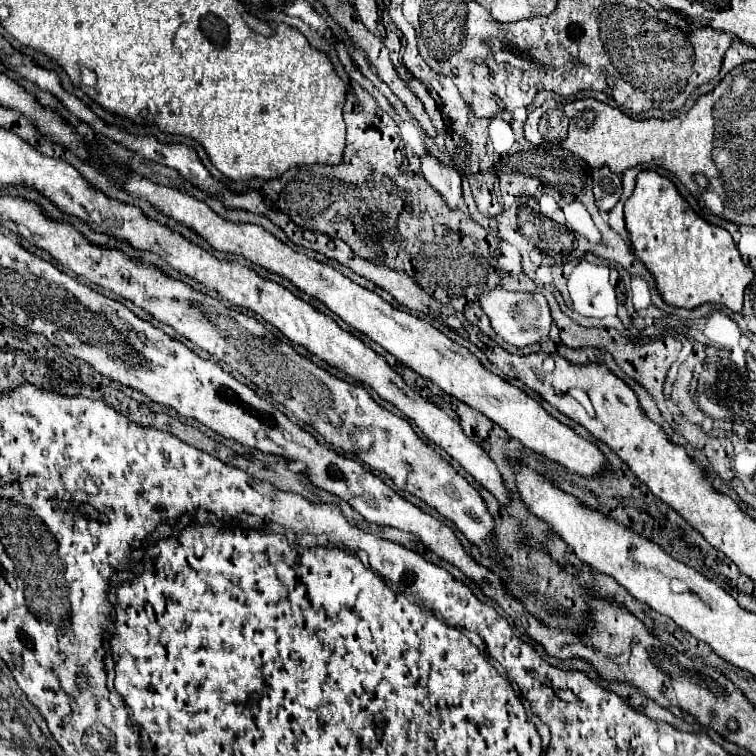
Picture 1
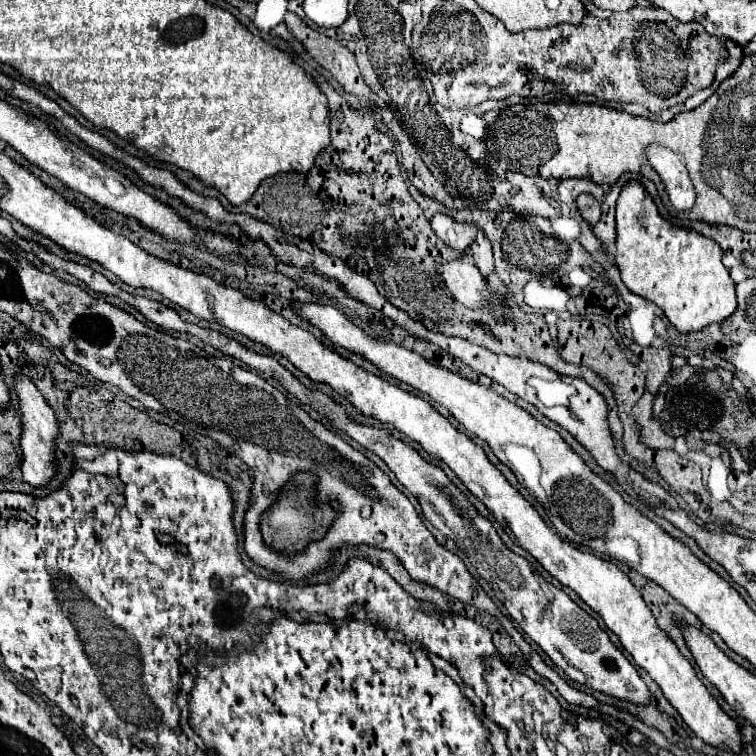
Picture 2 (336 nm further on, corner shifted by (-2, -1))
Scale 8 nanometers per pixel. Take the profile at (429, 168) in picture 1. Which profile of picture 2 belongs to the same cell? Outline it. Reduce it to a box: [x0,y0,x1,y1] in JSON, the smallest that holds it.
[431,213,475,253]

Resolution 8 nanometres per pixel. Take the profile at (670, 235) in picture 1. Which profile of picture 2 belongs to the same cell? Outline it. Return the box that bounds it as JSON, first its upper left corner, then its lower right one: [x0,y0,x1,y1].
[615,181,737,333]

